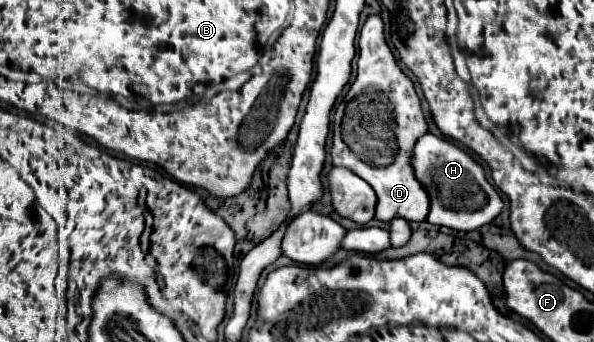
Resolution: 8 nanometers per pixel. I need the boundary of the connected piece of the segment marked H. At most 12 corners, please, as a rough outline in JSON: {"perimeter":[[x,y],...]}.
{"perimeter":[[427,133],[411,165],[429,223],[473,231],[503,211],[483,165]]}

